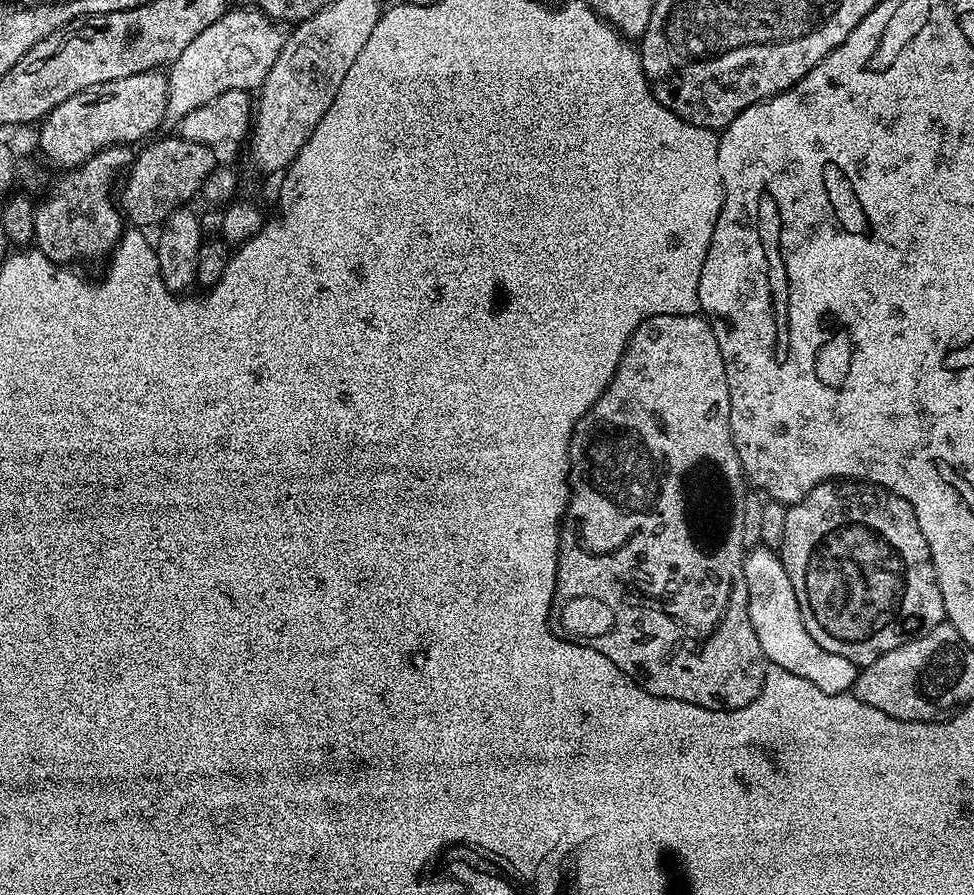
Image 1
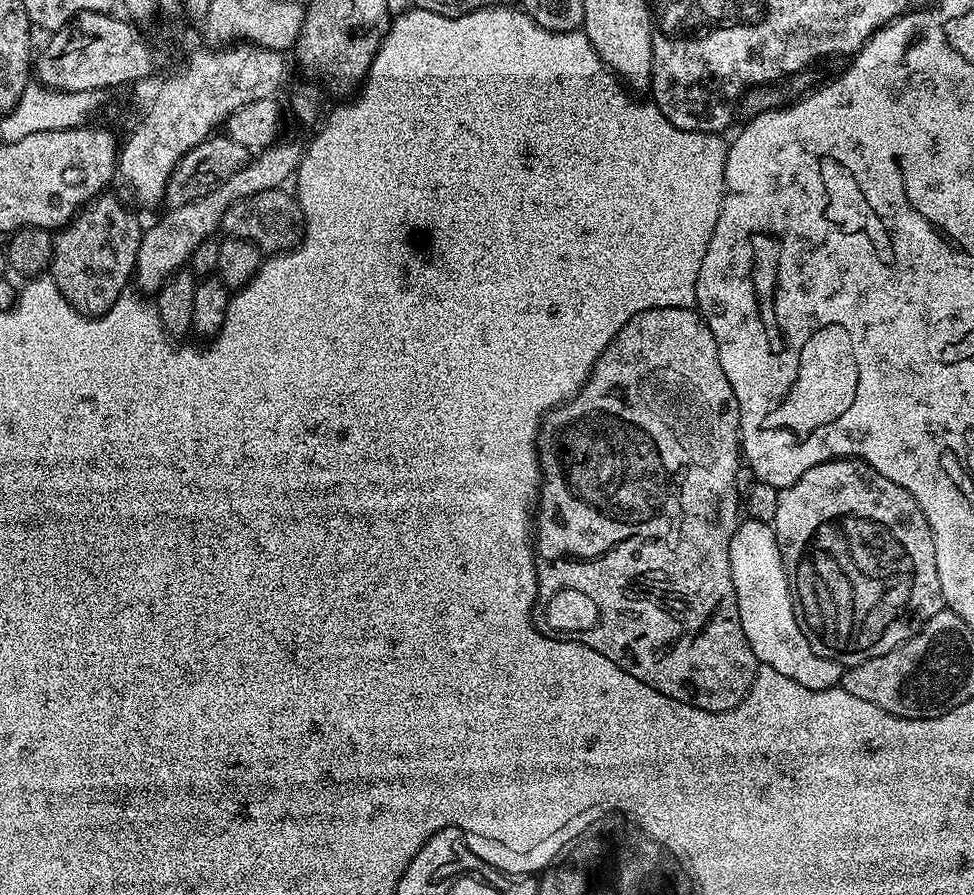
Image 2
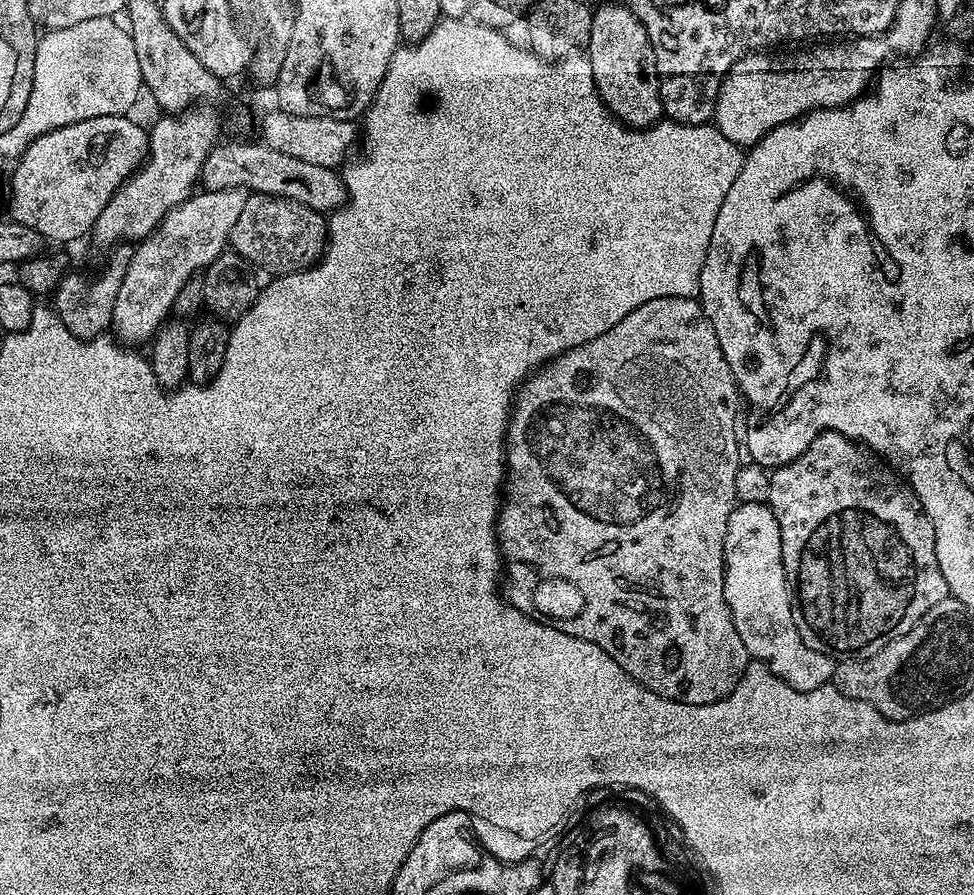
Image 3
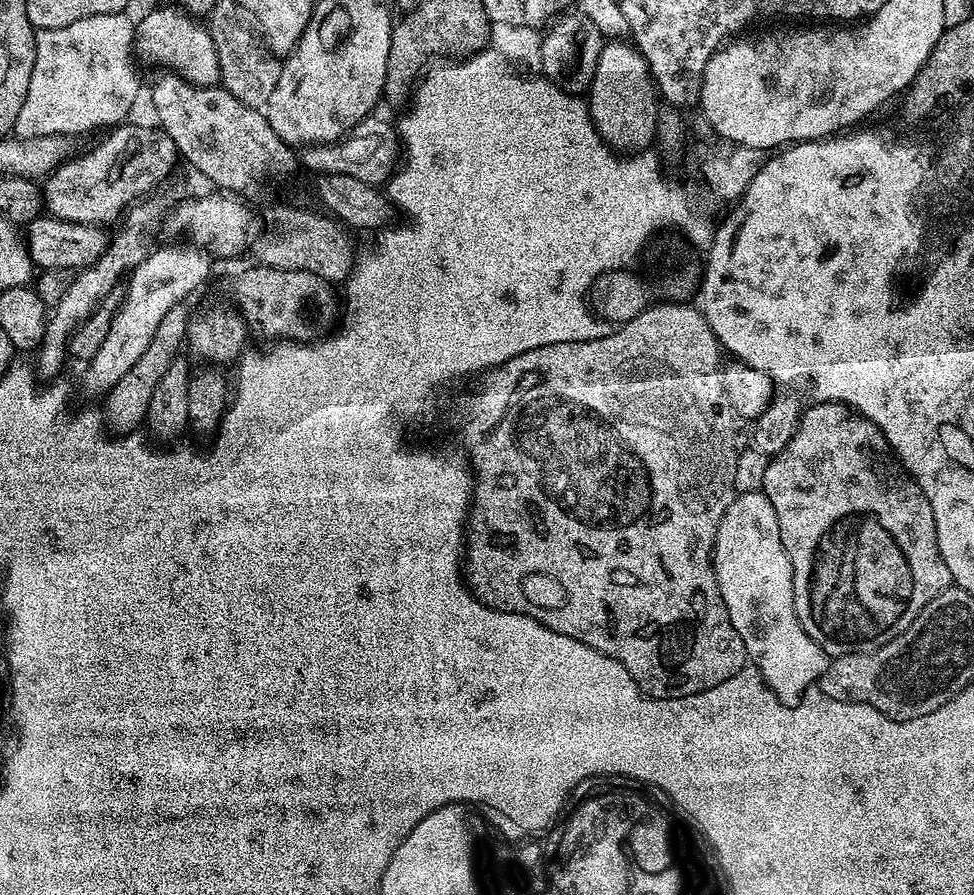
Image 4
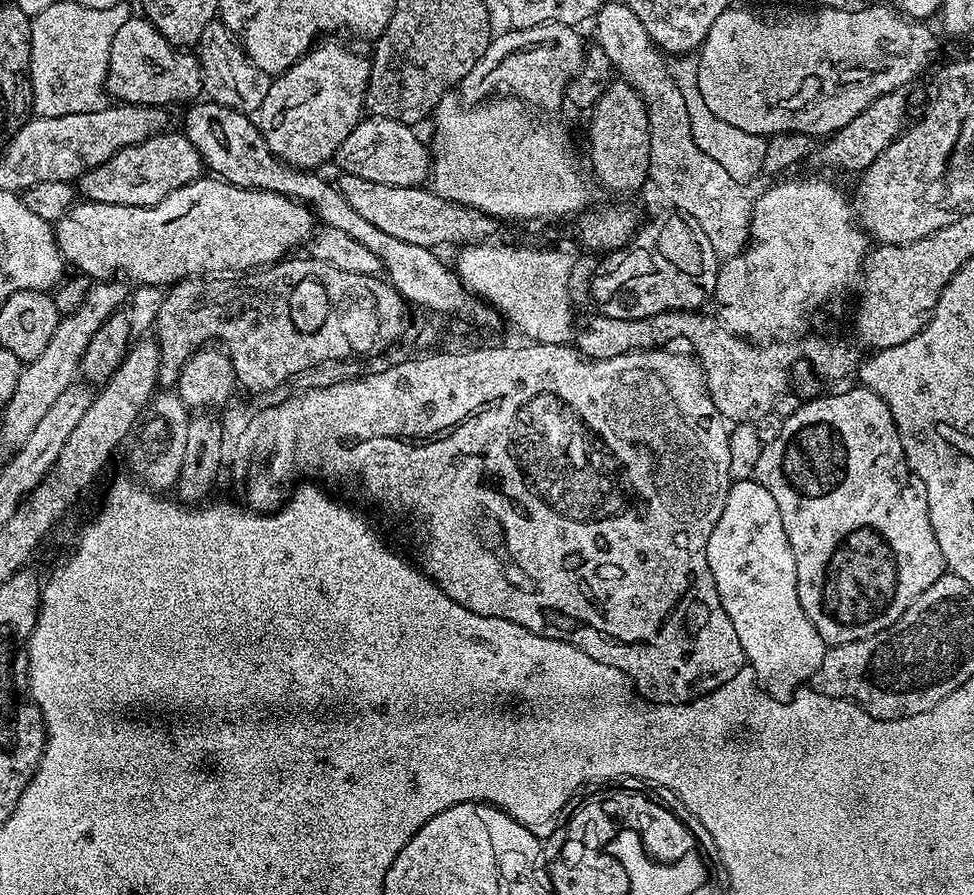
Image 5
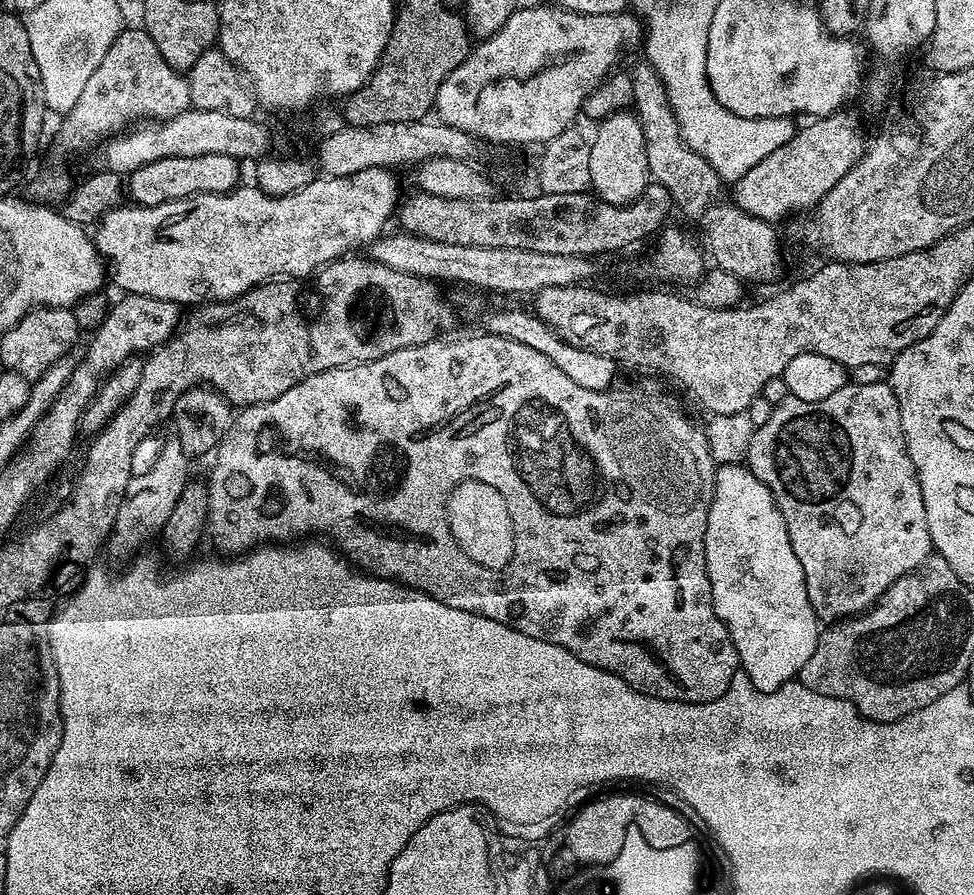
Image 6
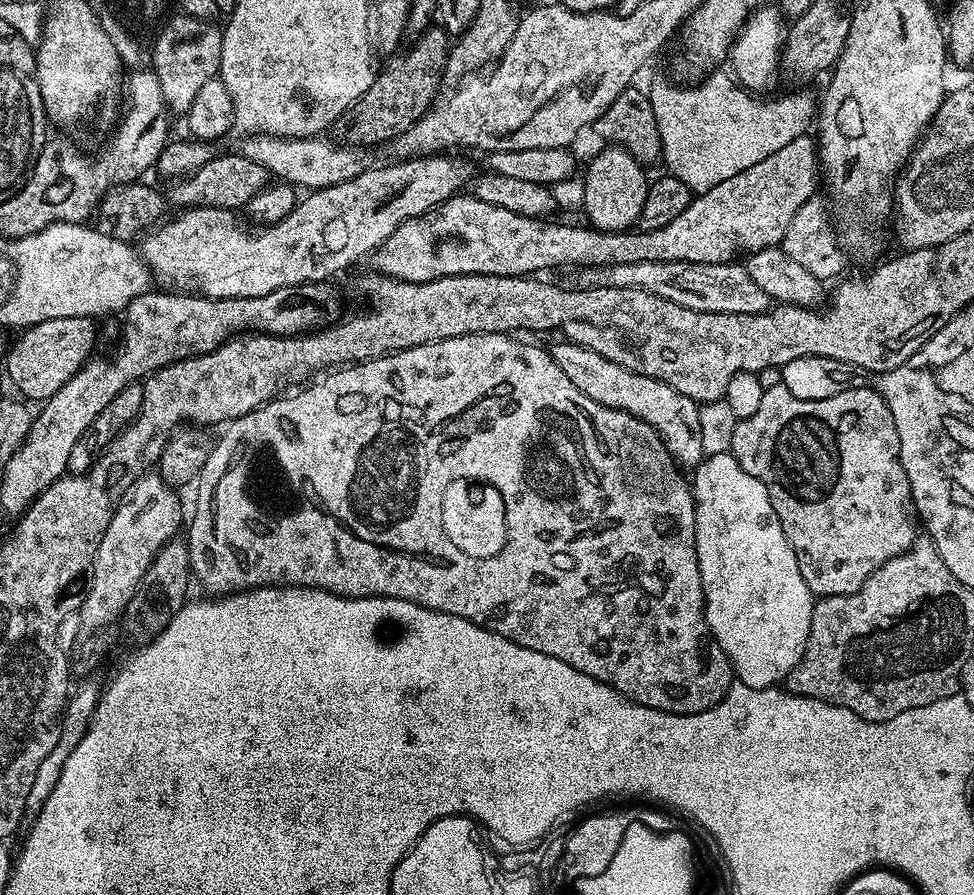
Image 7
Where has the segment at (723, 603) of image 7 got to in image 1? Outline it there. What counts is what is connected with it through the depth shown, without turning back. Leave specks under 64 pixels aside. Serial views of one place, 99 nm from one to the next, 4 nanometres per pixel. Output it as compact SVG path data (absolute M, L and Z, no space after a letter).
M756 546L744 557L744 573L750 626L754 626L754 634L758 634L758 646L762 646L765 661L771 667L790 670L790 674L798 674L798 678L814 682L814 686L818 686L818 690L826 690L826 694L843 696L851 693L858 665L850 658L842 658L842 654L822 650L822 646L810 638L810 630L806 630L806 622L802 622L802 610L798 606L794 586L790 586L790 578L779 555L773 549Z

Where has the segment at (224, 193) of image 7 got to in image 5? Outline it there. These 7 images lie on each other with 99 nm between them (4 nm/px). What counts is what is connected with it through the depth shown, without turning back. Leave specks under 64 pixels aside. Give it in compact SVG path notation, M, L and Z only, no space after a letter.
M172 131L153 134L141 144L123 148L102 166L87 172L78 181L79 195L94 204L149 208L162 202L166 194L174 194L174 190L201 179L205 166L198 150L194 150L194 146L182 134Z

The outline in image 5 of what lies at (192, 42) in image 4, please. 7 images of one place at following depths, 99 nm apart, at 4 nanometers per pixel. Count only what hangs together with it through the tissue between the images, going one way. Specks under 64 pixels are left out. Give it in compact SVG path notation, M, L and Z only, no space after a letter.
M129 18L122 22L110 46L107 95L117 96L117 101L137 106L169 106L201 99L204 75L200 61L191 51L173 48L159 30L143 18Z

